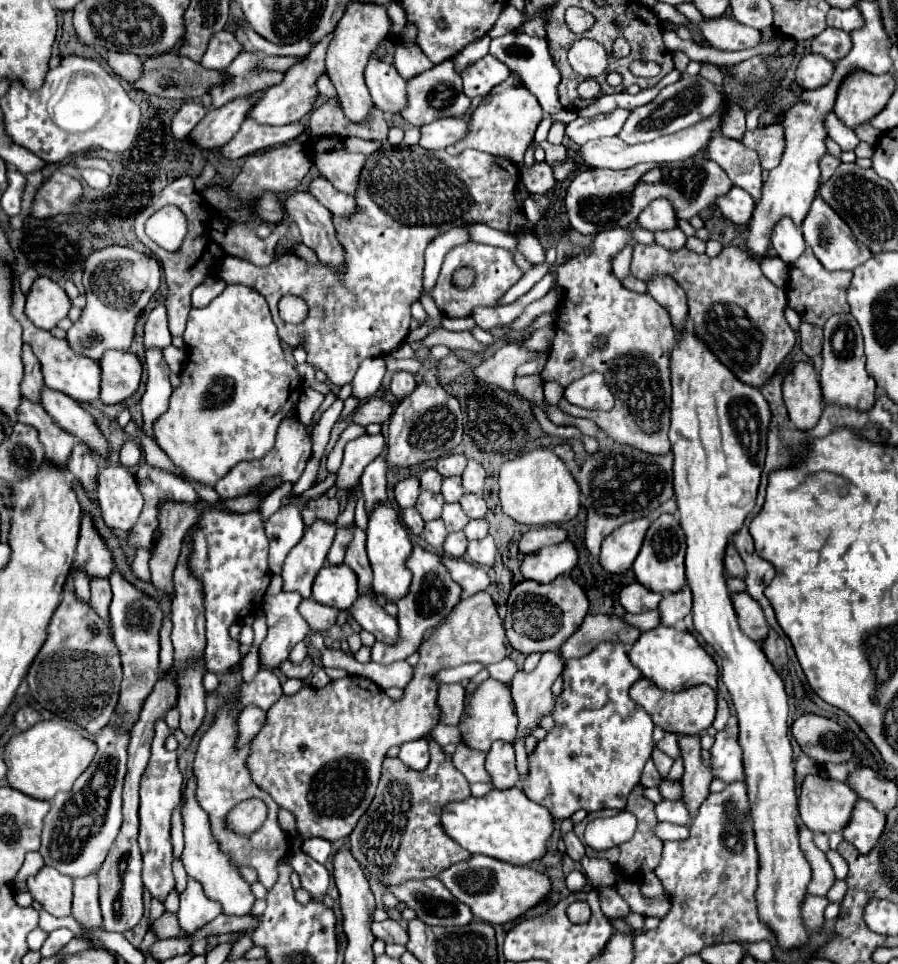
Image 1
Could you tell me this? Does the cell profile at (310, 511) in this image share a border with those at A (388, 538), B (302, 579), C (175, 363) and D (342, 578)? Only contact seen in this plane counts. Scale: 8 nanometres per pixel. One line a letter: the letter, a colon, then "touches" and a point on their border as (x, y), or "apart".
A: apart
B: touches (320, 519)
C: apart
D: apart

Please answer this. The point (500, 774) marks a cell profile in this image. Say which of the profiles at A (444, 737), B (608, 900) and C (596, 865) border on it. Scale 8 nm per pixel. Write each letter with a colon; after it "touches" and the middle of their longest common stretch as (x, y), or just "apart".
A: apart
B: apart
C: apart

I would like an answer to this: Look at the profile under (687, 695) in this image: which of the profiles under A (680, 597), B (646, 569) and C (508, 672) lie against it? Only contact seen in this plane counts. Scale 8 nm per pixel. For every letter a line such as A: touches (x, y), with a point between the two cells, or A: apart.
A: apart
B: apart
C: apart

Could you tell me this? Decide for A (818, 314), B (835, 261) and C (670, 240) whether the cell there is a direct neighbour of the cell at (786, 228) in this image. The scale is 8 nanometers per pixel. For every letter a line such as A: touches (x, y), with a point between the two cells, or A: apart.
A: touches (798, 257)
B: touches (803, 236)
C: apart

